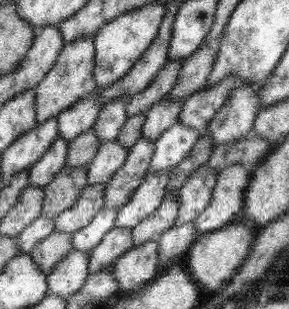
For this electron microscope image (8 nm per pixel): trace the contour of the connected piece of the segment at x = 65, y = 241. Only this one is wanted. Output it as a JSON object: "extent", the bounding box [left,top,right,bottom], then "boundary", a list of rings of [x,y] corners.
{"extent":[31,231,73,274],"boundary":[[[53,231],[35,244],[35,247],[31,249],[31,257],[41,267],[41,271],[50,274],[53,267],[71,250],[73,250],[72,234]]]}

